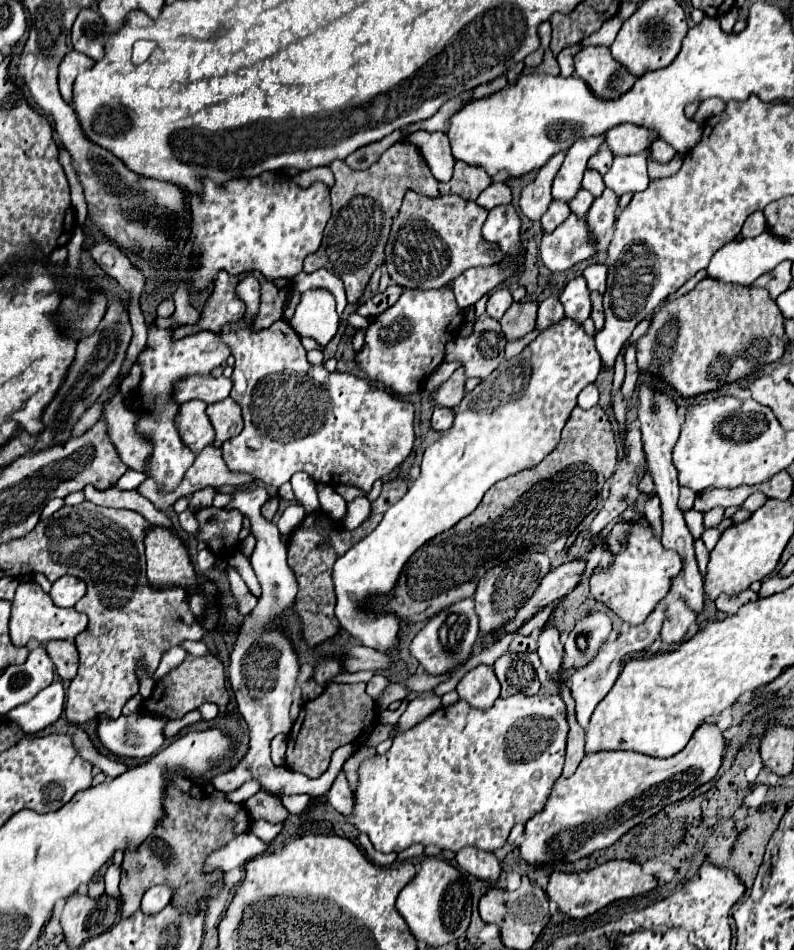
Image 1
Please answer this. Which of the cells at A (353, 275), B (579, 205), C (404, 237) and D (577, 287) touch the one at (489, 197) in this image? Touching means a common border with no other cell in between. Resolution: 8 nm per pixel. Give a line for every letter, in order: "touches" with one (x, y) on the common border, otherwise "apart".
A: touches (482, 191)
B: apart
C: touches (481, 206)
D: apart

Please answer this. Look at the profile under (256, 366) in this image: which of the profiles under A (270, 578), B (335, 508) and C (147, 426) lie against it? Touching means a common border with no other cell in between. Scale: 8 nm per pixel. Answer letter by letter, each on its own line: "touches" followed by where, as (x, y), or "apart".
A: touches (265, 485)
B: touches (325, 482)
C: touches (226, 343)

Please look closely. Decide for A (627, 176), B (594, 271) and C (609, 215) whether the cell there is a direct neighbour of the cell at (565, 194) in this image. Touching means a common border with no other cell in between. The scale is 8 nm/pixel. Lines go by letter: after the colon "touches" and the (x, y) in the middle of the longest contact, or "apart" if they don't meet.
A: apart
B: apart
C: apart

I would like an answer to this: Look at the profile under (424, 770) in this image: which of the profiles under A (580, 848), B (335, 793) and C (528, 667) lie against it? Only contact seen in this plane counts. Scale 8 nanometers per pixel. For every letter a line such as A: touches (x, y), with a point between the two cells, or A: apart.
A: touches (545, 800)
B: touches (352, 804)
C: touches (518, 694)

